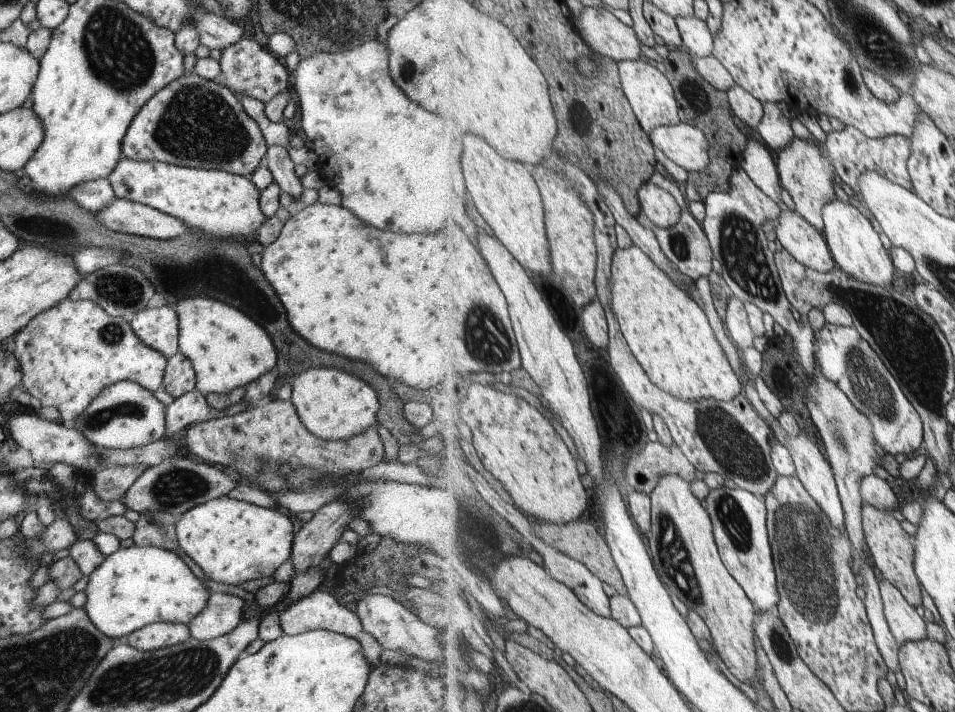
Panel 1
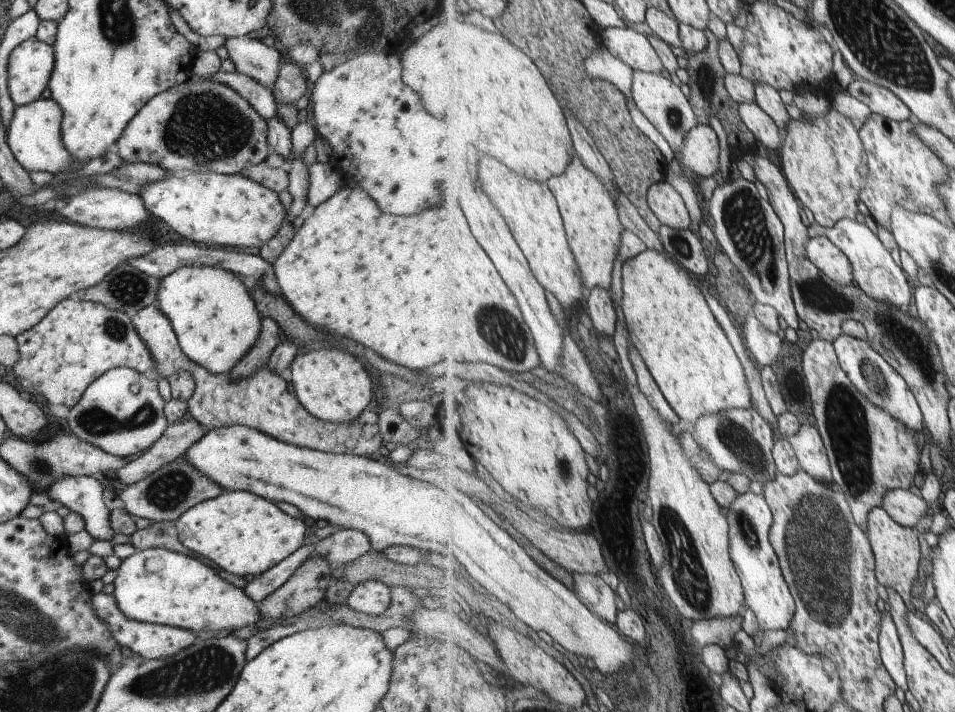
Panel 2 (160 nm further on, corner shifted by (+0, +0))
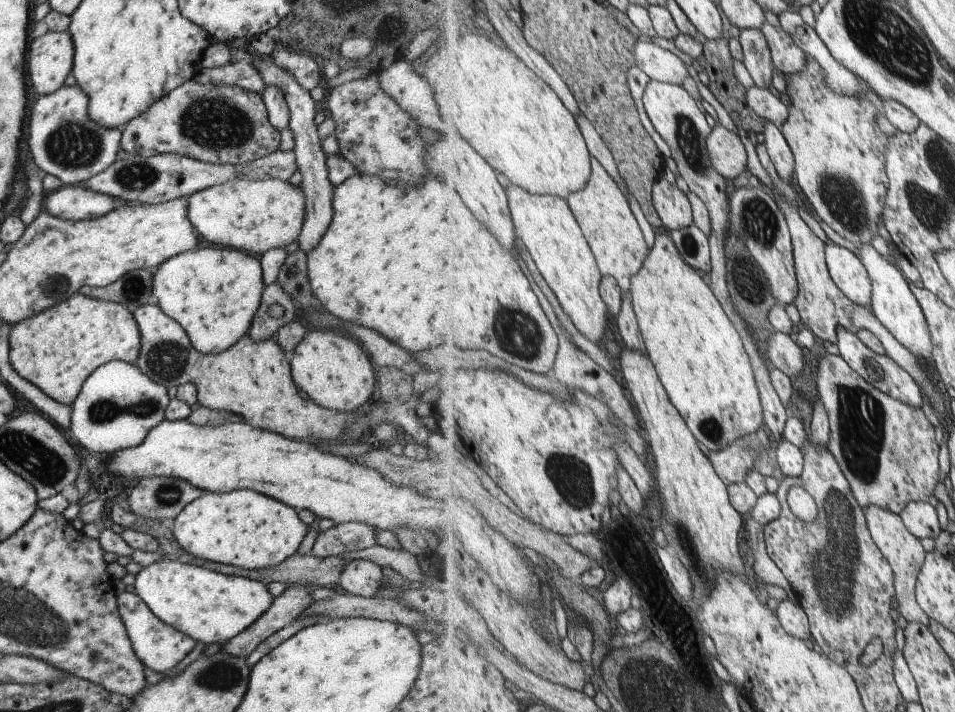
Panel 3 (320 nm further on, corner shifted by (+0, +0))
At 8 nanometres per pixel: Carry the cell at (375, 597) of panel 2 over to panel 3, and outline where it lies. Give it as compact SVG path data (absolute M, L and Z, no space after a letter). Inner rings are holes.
M370 560L347 561L338 574L337 584L354 595L374 597L381 582L381 567Z

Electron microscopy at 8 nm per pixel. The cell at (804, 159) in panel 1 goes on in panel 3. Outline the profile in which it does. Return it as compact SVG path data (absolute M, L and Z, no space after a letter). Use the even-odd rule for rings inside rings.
M812 55L808 56L804 73L786 75L785 99L790 108L782 131L796 158L796 180L814 208L814 212L840 236L853 244L870 243L879 236L879 224L884 224L889 178L886 170L890 136L881 130L877 114L884 115L879 104L865 97L836 93L826 83L826 70Z

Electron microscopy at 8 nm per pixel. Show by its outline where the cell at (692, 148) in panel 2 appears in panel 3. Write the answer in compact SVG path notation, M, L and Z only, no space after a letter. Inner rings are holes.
M720 124L714 127L708 138L708 149L714 167L726 179L732 180L741 176L749 164L743 140Z

